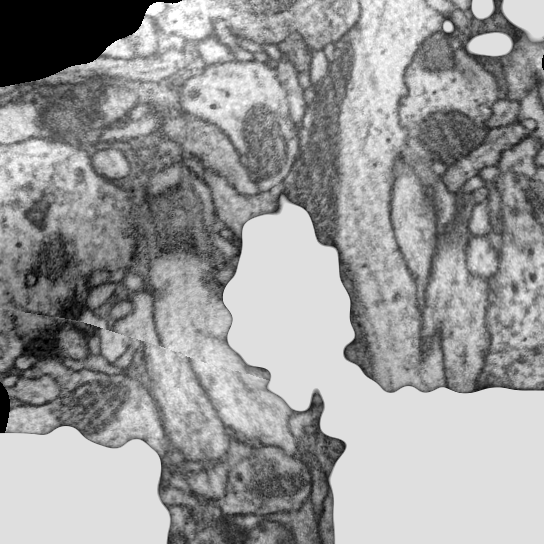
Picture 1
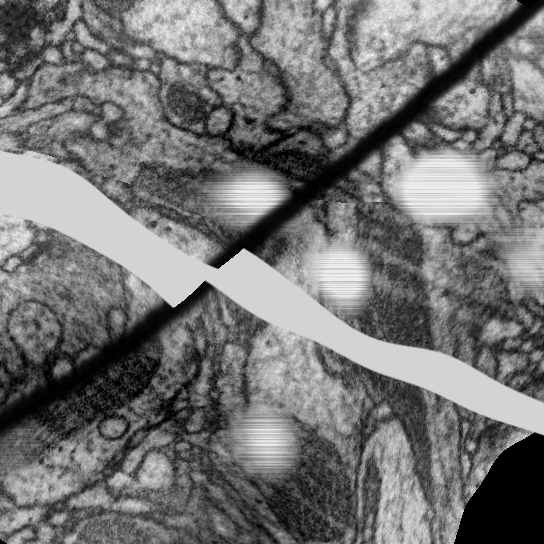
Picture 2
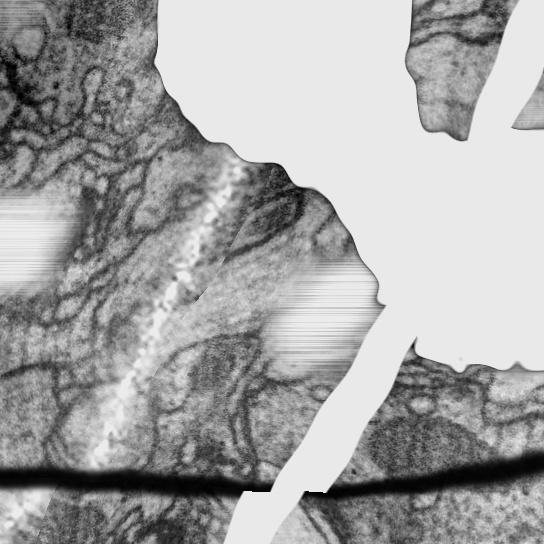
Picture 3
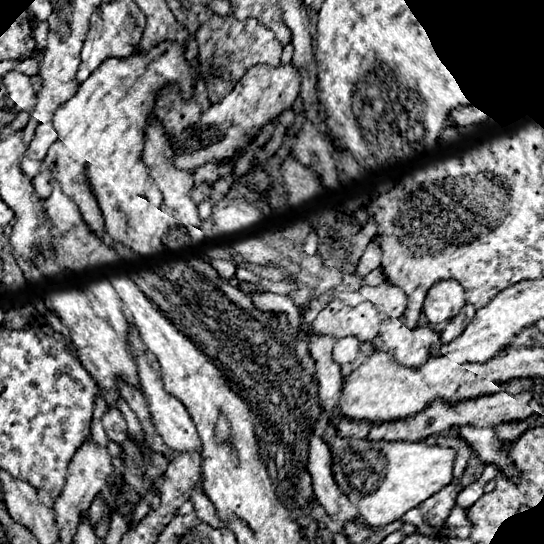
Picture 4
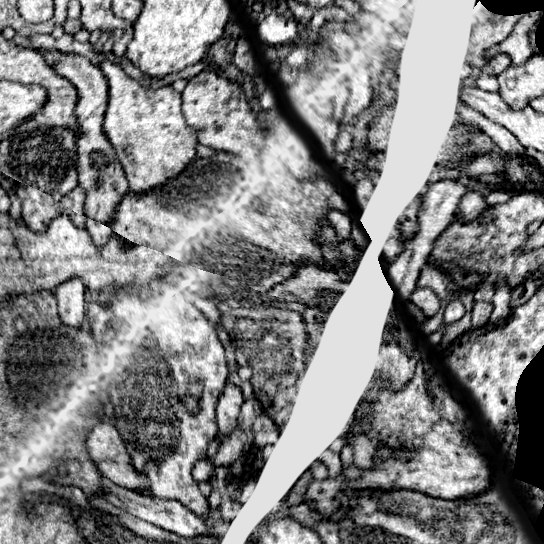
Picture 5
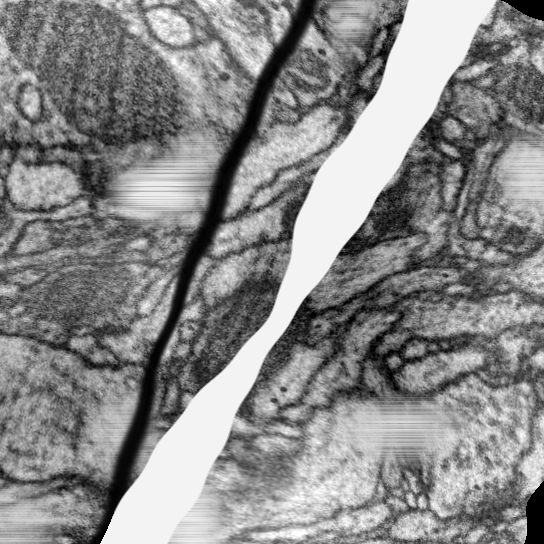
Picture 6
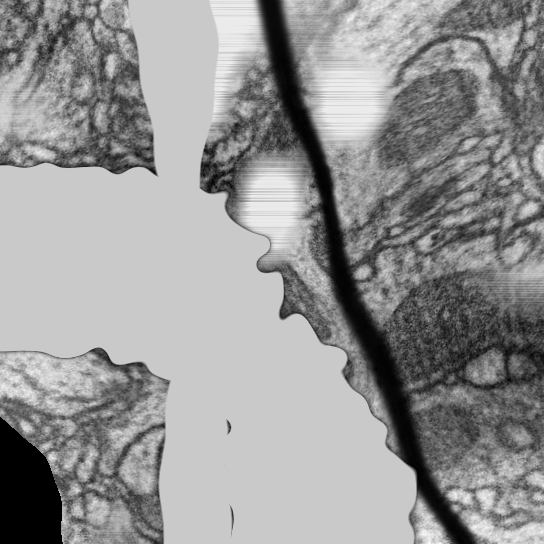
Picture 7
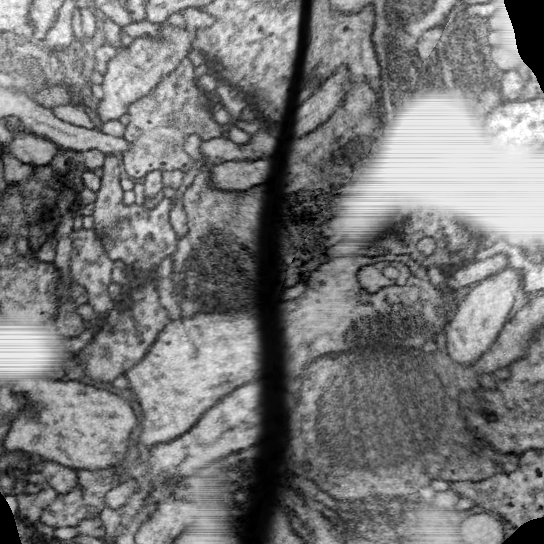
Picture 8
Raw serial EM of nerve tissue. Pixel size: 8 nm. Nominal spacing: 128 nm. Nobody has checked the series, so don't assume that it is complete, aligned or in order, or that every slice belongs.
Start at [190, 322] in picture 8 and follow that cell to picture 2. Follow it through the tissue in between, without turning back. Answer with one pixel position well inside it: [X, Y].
[289, 36]

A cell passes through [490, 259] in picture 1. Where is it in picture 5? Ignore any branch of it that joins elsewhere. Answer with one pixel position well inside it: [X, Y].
[216, 108]

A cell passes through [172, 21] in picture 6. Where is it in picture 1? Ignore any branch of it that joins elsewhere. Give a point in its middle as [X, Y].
[110, 163]

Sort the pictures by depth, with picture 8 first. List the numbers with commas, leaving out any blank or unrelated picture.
8, 5, 7, 2, 3, 6, 4, 1

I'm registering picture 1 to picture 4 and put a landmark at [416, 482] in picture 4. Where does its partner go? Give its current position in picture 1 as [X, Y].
[222, 78]

